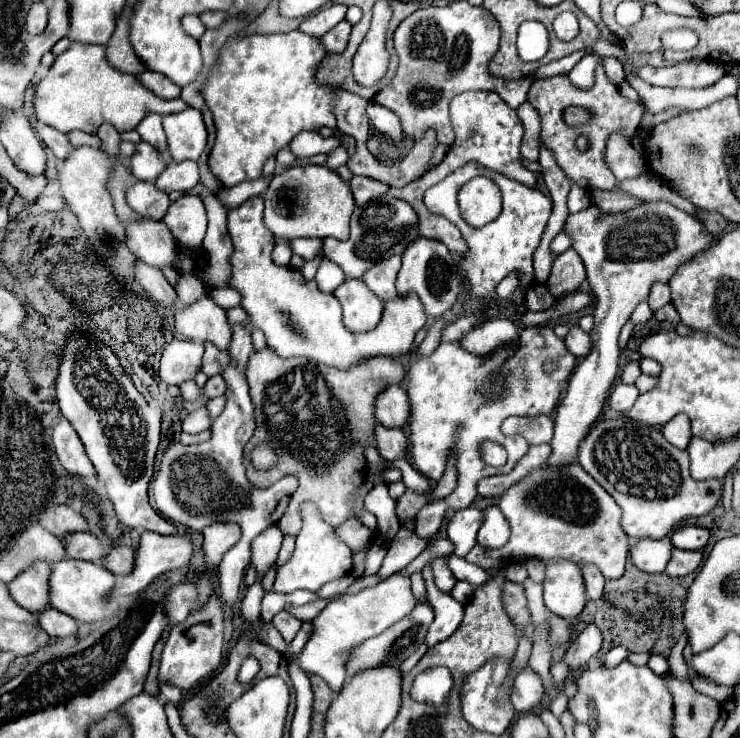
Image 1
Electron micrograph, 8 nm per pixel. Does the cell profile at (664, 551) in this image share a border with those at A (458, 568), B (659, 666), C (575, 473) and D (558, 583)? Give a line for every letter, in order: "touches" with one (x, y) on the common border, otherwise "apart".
A: apart
B: apart
C: touches (629, 549)
D: apart

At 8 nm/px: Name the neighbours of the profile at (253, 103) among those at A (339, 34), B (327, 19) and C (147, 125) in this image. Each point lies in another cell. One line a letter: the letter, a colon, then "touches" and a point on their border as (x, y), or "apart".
A: touches (324, 45)
B: touches (308, 34)
C: apart

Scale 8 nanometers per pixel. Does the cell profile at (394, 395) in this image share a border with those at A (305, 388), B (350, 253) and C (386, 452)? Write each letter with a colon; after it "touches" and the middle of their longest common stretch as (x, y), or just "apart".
A: touches (378, 395)
B: apart
C: touches (387, 426)

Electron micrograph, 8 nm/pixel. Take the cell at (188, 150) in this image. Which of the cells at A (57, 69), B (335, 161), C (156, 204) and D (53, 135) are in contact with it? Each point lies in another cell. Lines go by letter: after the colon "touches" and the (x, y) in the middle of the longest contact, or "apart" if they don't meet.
A: touches (177, 112)
B: apart
C: apart
D: apart

